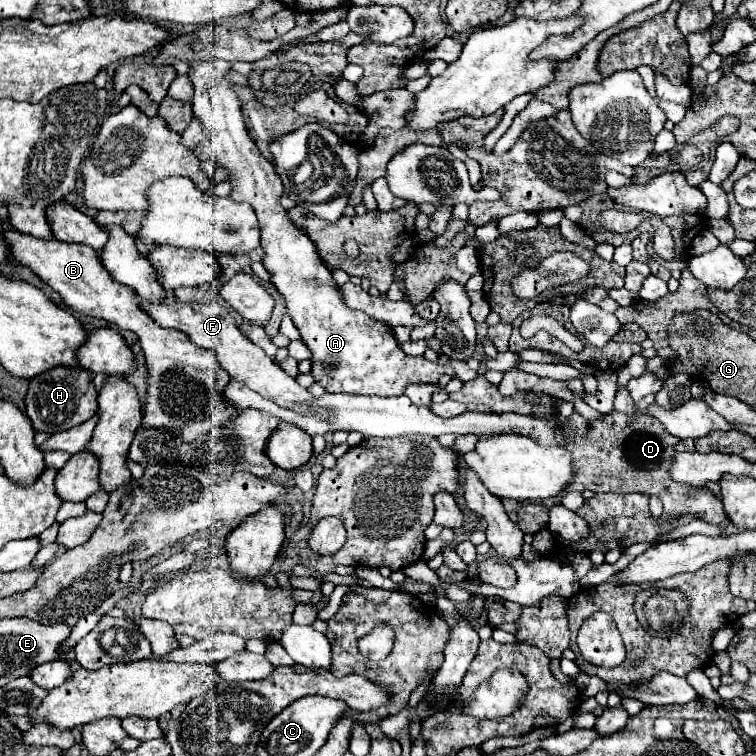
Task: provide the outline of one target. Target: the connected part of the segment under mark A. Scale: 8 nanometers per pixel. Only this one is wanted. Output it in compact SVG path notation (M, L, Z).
M202 60L202 62L190 62L190 80L194 86L194 96L192 96L192 108L196 118L204 124L204 152L208 154L210 162L224 166L230 172L230 182L232 182L232 194L230 198L236 202L248 202L260 222L262 230L262 250L264 258L262 264L270 272L270 282L276 286L276 290L284 296L286 300L286 310L288 316L292 318L294 326L300 332L302 342L310 348L312 352L312 376L318 384L326 388L326 392L346 392L346 394L364 394L364 396L402 396L408 384L438 384L440 376L444 376L444 368L440 364L434 364L426 358L410 358L402 352L400 344L396 342L392 328L386 326L380 320L370 318L368 314L362 314L360 310L350 310L346 302L342 302L342 292L338 290L338 284L332 278L332 272L326 268L326 264L320 260L314 242L302 230L290 222L288 212L282 208L280 198L282 198L282 180L278 178L274 166L266 162L266 158L260 154L258 146L254 146L254 140L250 138L244 118L242 118L242 108L240 108L240 98L232 88L232 82L228 80L228 72L232 66L224 60Z

